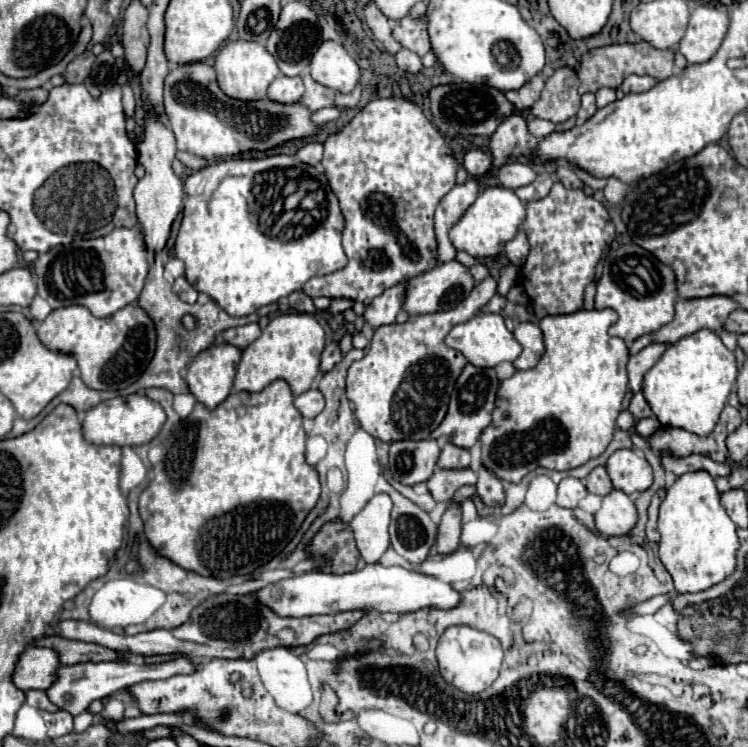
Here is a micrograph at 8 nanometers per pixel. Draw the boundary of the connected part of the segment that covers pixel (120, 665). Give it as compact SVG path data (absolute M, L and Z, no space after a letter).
M175 658L163 664L131 664L131 662L83 662L73 666L59 666L55 672L53 684L45 690L47 698L69 714L81 714L93 700L101 700L105 696L115 694L117 690L129 688L143 680L159 680L169 678L173 674L191 674L195 670L189 658Z

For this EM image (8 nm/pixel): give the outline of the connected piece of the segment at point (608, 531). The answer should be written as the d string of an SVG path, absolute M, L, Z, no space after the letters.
M621 490L603 496L603 504L595 514L595 526L603 536L625 536L637 524L637 510L631 498Z

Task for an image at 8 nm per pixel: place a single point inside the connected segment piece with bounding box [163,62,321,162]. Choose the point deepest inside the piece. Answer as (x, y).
(207, 123)

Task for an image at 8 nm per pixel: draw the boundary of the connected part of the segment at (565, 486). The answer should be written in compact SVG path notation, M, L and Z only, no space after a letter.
M567 476L567 478L563 478L559 482L559 488L557 488L557 504L561 508L577 508L579 500L585 498L585 496L587 496L587 488L585 488L585 484L581 480Z

